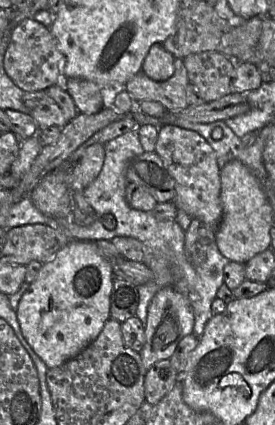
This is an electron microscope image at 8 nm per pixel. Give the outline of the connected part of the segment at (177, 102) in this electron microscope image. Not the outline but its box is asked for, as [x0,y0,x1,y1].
[125,58,189,111]

